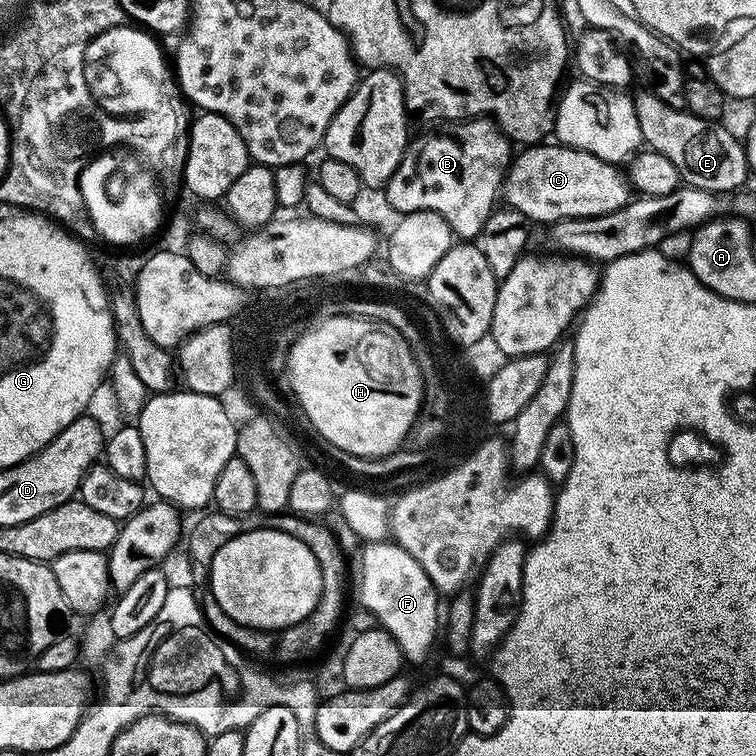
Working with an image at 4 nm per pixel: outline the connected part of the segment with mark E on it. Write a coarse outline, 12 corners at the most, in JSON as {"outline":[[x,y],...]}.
{"outline":[[632,96],[641,141],[687,187],[732,194],[745,145],[715,120]]}

